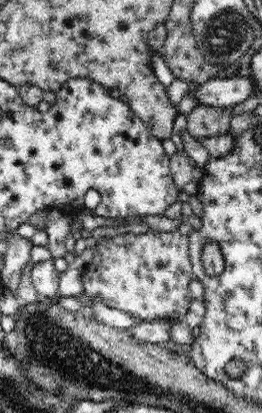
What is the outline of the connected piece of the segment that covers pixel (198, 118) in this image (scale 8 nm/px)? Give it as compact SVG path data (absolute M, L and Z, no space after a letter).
M198 105L186 116L186 130L193 138L226 135L232 117L232 107Z

